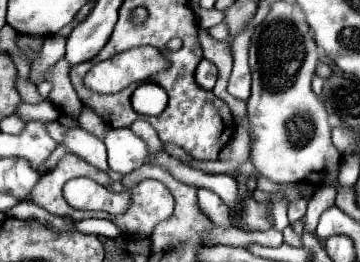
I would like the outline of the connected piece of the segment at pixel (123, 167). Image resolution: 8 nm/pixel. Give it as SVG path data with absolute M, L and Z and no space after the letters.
M110 130L104 138L108 148L108 166L120 174L130 174L148 160L148 146L142 138L134 136L132 130Z

